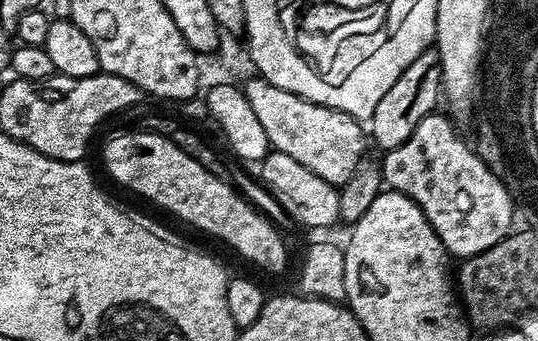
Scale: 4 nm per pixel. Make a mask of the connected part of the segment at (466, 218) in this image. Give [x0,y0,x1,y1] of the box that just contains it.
[380,114,514,258]

